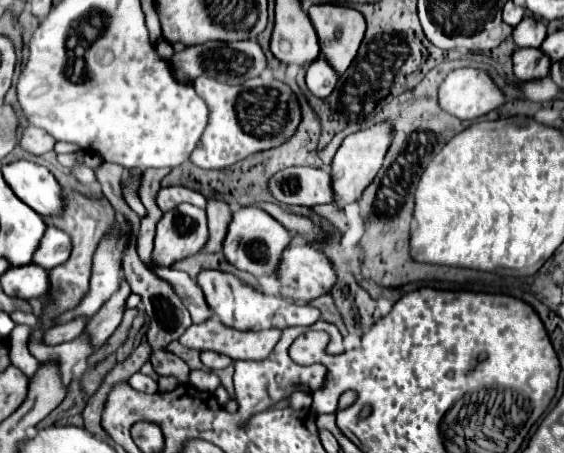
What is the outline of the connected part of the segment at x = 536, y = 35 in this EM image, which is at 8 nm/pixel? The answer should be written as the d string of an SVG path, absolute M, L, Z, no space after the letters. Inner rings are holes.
M525 16L513 30L513 40L519 48L539 48L547 36L547 28L541 20Z

